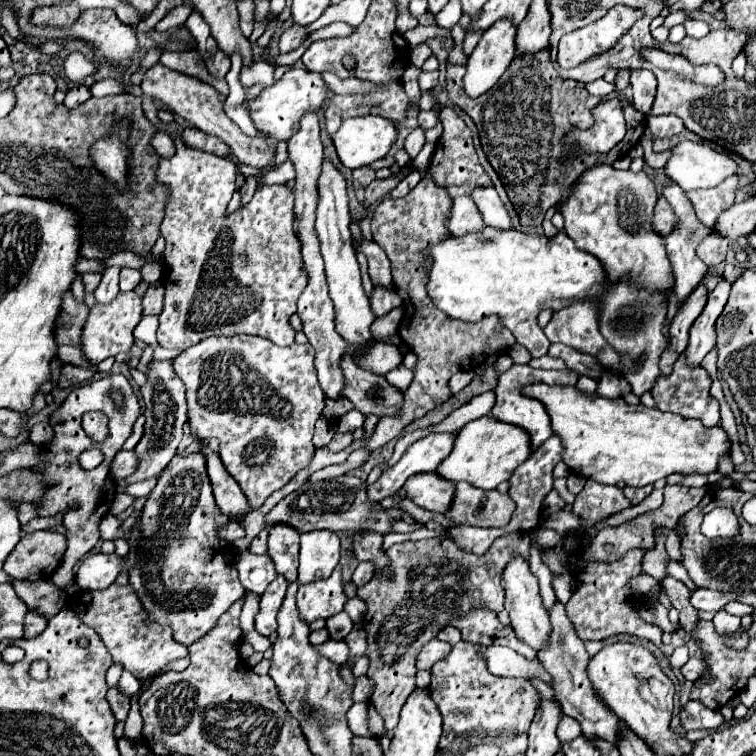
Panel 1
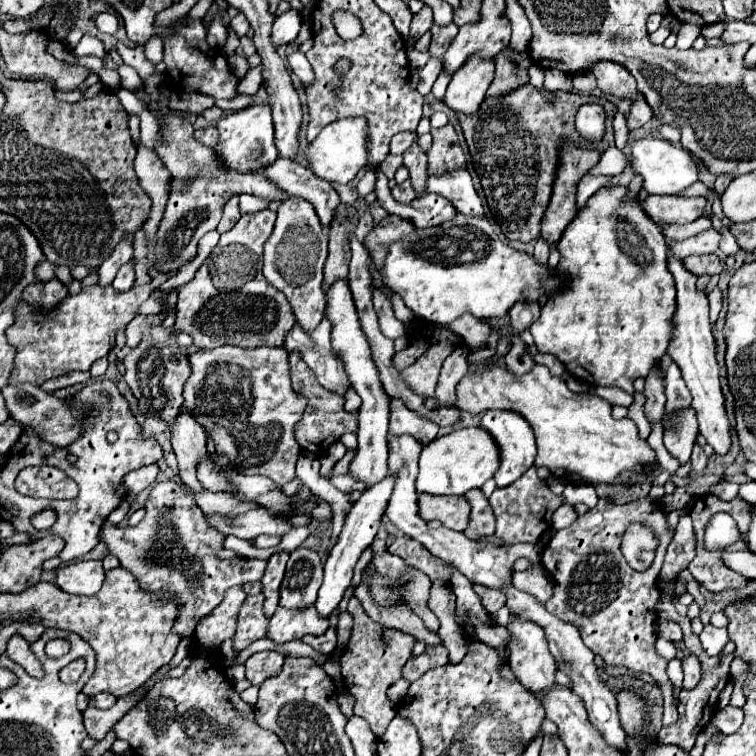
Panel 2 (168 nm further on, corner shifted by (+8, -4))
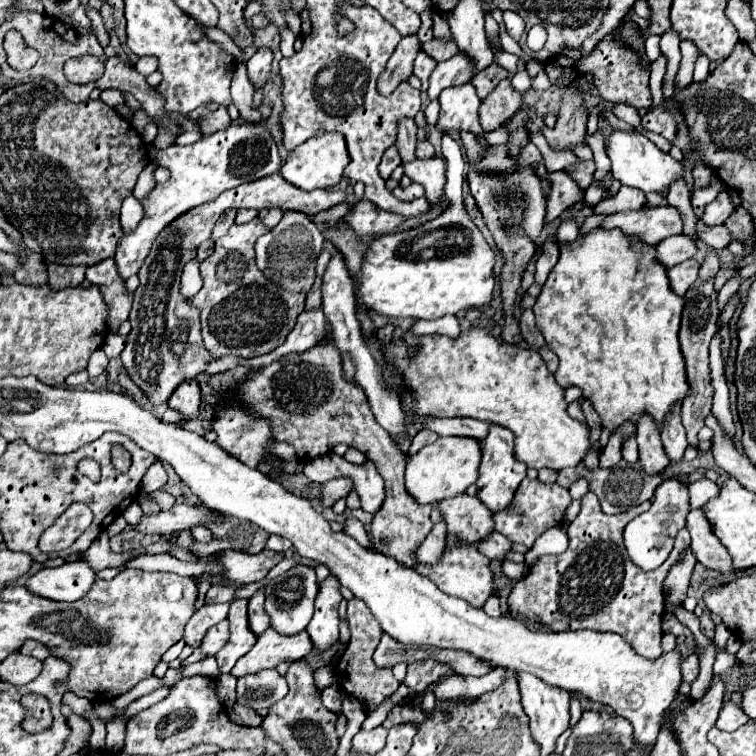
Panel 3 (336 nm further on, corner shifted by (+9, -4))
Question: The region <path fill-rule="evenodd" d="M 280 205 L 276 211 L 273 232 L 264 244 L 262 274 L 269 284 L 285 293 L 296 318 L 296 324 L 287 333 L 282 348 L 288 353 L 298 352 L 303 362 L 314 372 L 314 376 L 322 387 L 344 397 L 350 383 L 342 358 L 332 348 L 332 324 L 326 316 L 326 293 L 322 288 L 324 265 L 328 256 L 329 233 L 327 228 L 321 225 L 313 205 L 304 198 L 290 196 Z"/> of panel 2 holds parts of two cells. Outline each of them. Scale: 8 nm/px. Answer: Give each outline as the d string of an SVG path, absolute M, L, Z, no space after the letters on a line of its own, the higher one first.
M290 196L276 211L273 232L263 248L262 274L269 284L285 293L296 323L312 332L326 315L326 293L322 288L324 265L328 256L329 233L321 225L313 205L304 198Z
M326 315L312 332L306 332L299 324L292 326L282 348L298 352L322 387L344 397L349 380L342 358L332 348L332 324Z

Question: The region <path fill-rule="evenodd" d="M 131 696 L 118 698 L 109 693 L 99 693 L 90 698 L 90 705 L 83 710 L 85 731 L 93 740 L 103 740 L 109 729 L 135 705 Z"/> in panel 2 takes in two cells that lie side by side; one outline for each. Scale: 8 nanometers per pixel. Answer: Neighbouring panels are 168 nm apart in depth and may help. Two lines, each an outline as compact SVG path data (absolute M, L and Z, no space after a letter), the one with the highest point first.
M99 693L92 696L90 700L90 705L93 705L99 709L109 709L115 705L115 702L117 702L118 699L109 693Z
M131 696L118 698L112 708L99 709L93 705L87 706L83 710L83 723L85 731L93 740L103 740L109 729L125 716L129 709L135 705L135 700L131 702Z

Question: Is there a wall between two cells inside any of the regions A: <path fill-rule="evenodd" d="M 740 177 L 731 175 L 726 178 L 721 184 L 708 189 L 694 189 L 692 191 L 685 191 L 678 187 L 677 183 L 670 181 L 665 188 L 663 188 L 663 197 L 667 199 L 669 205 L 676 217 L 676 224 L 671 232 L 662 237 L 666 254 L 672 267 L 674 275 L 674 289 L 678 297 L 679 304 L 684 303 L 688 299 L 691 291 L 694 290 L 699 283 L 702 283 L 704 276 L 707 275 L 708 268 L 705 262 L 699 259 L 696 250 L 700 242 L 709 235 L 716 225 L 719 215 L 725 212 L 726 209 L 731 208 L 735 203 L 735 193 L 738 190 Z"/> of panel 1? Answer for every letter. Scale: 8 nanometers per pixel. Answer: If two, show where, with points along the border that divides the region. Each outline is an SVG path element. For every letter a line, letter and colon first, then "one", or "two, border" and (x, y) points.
A: two, border (688, 191), (686, 195), (693, 206), (696, 216), (712, 230)

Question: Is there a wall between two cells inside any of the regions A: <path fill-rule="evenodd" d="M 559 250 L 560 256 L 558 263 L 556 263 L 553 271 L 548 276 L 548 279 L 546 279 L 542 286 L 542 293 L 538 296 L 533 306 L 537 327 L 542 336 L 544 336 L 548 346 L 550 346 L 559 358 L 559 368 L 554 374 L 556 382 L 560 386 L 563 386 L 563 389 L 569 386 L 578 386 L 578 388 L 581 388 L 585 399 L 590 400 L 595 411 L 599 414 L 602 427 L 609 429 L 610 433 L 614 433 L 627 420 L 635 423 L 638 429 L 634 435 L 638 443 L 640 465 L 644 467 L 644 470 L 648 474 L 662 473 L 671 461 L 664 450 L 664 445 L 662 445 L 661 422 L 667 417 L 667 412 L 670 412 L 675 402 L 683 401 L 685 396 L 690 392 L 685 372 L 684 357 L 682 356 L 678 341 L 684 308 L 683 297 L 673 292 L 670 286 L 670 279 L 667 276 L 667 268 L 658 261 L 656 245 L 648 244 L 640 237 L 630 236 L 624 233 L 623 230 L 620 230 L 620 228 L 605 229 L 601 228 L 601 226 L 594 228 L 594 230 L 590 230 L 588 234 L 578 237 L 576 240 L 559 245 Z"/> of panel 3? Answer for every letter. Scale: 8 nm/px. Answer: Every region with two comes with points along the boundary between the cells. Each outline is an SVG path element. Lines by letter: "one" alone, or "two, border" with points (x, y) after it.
A: two, border (636, 424), (639, 417), (646, 412), (655, 420), (659, 428)

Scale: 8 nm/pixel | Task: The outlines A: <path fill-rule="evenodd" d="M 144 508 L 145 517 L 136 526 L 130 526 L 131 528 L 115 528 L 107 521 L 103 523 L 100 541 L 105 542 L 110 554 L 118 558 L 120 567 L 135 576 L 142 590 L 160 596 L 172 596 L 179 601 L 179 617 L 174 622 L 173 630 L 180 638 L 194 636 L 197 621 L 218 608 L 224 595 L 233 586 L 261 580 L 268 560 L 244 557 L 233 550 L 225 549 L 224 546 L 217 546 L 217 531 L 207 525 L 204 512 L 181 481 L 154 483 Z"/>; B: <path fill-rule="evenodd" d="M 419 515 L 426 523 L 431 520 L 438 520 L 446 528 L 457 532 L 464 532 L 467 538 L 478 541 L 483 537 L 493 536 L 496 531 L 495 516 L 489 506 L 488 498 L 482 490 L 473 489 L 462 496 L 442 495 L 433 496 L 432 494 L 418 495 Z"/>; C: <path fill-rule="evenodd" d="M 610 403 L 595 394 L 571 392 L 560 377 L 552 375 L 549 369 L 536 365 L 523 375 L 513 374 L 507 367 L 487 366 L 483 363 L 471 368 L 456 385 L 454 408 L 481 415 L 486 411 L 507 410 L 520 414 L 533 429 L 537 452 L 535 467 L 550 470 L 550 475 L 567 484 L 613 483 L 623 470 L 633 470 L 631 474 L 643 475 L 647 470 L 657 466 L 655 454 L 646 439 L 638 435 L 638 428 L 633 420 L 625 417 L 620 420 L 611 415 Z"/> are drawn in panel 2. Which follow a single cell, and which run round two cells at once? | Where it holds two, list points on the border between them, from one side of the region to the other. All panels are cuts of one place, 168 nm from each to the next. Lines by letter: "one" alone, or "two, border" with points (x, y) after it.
A: one
B: two, border (464, 495), (469, 504), (469, 521), (464, 531)
C: one

